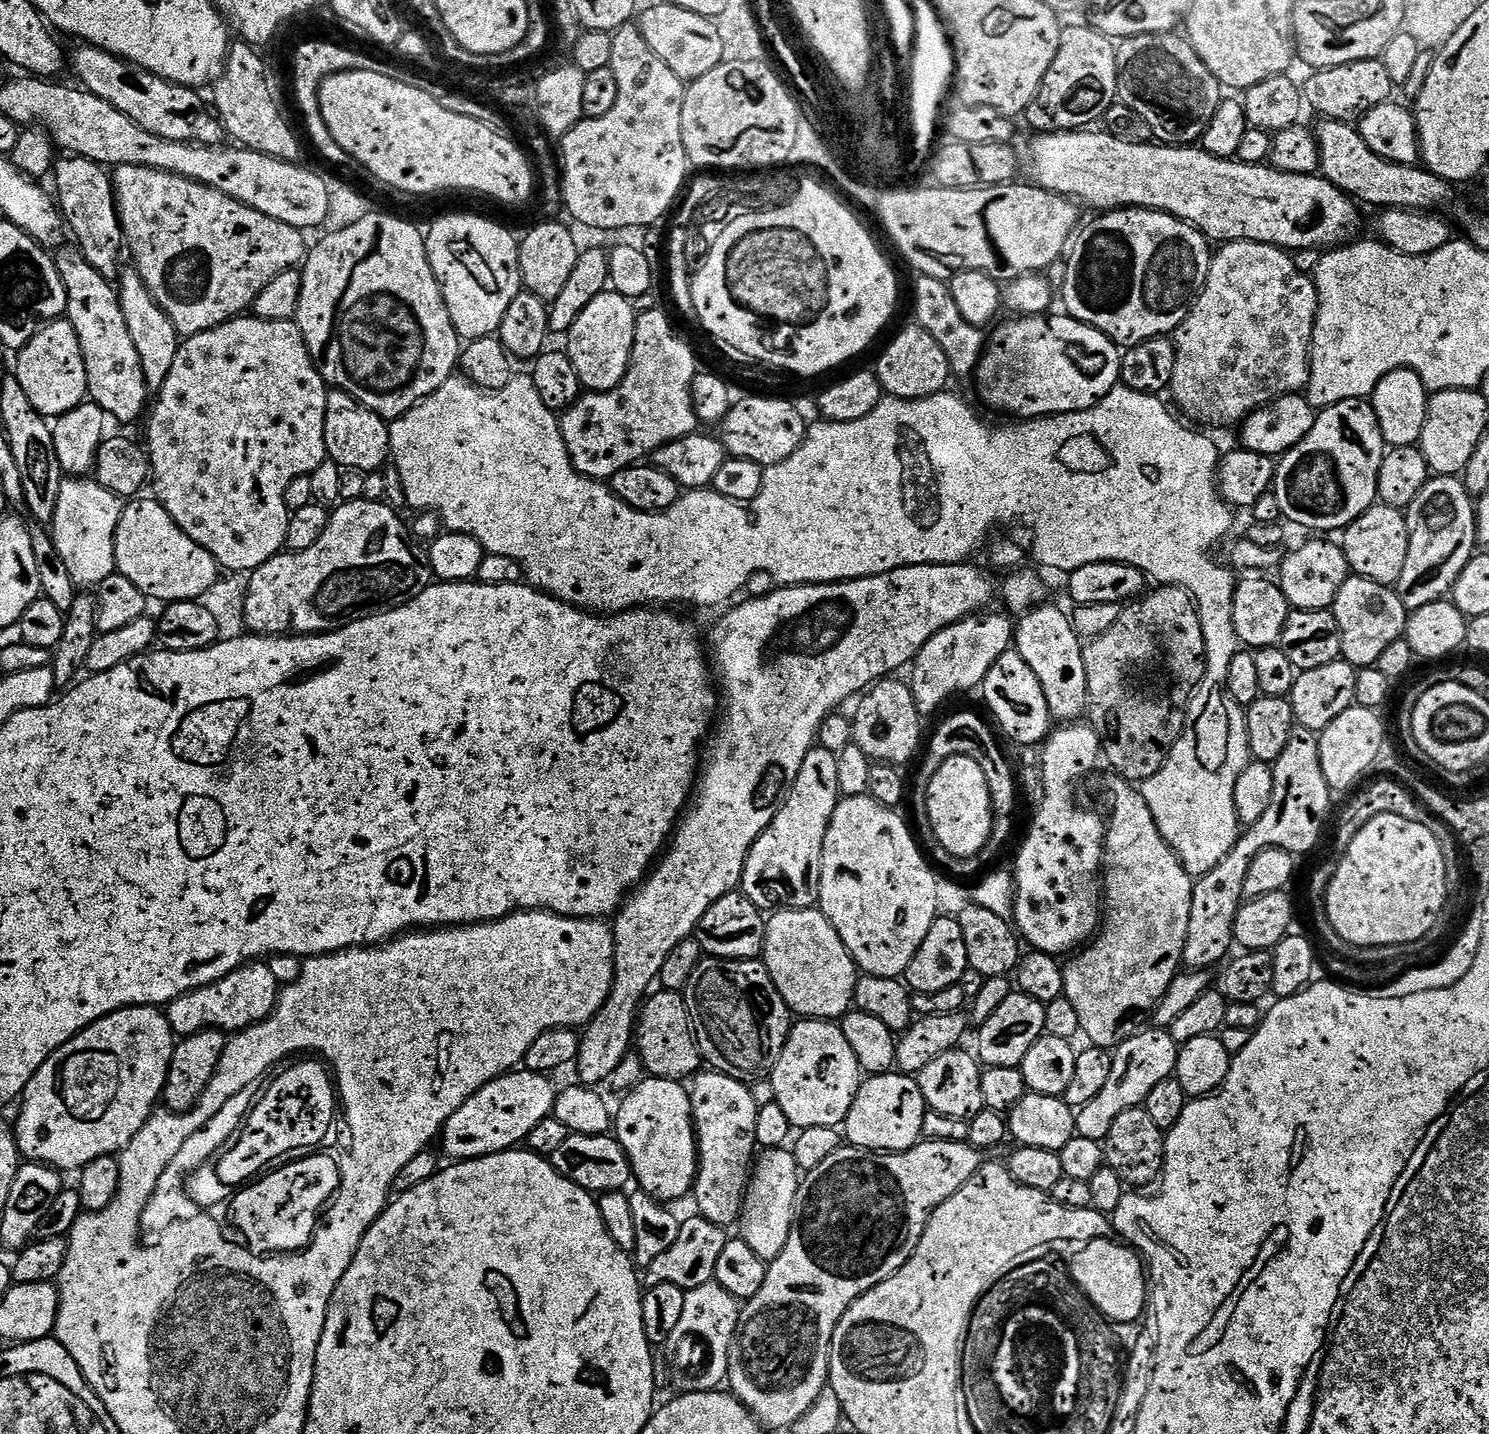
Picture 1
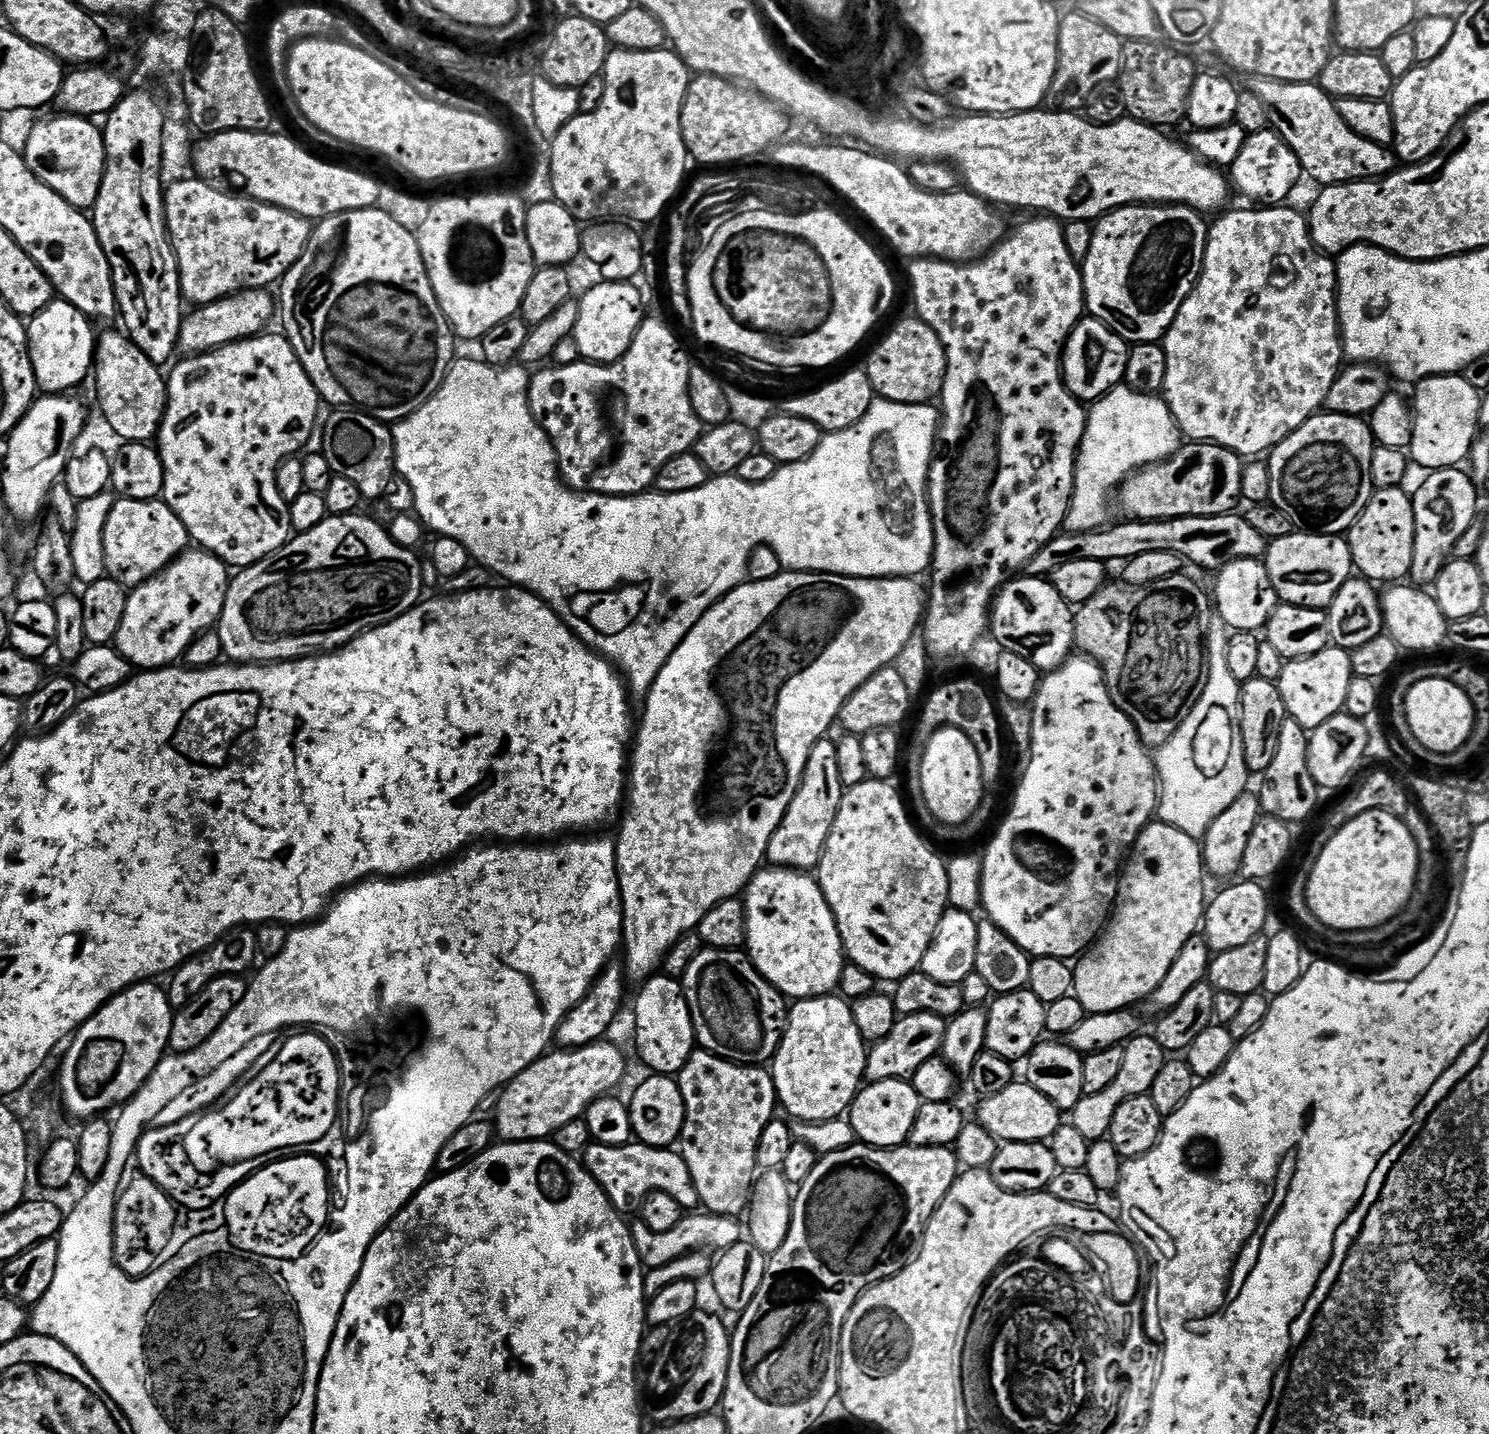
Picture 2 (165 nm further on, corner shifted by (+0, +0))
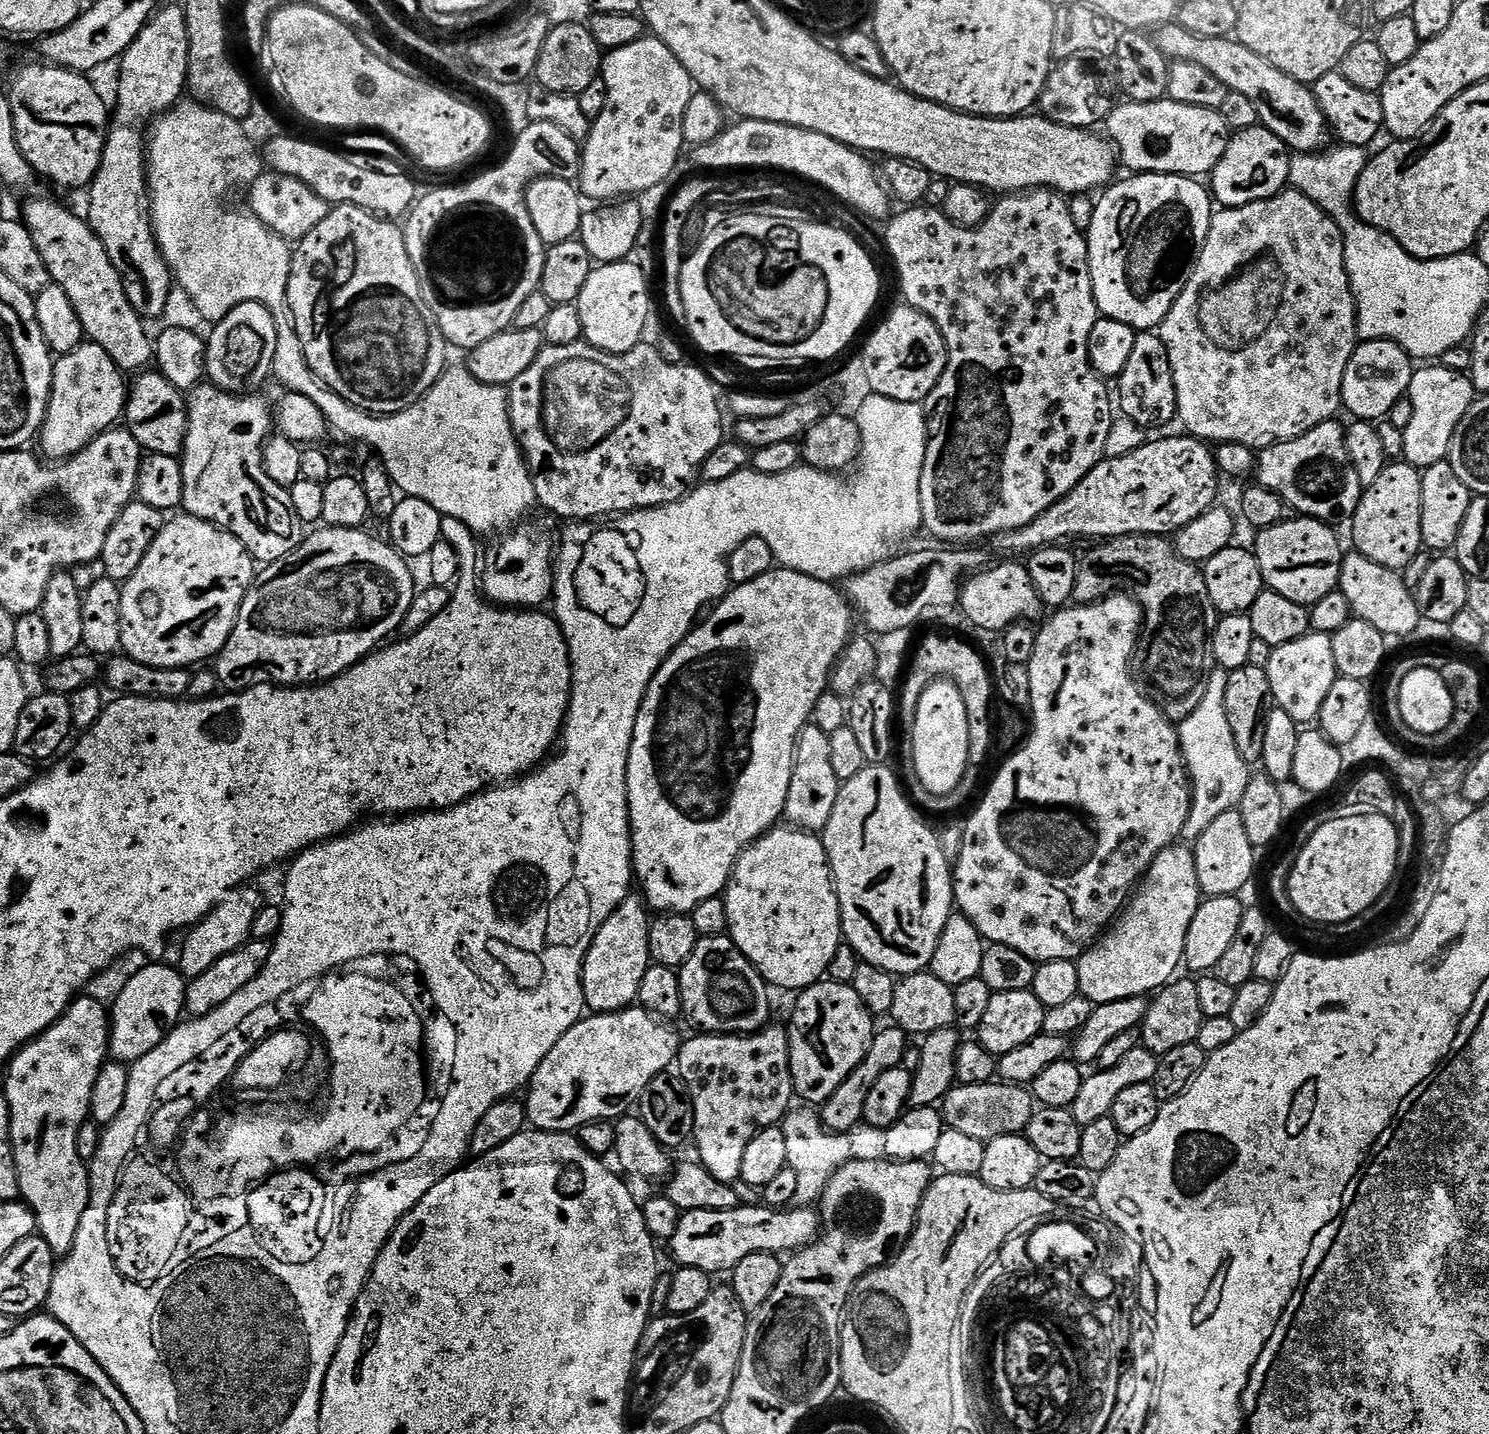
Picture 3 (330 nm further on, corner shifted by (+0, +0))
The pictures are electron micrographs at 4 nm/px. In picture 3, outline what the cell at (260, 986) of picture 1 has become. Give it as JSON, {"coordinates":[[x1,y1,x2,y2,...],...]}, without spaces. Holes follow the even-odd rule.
{"coordinates":[[241,886,235,892,229,892,221,904,213,906,210,914,202,917,198,923,187,929,184,945,180,948,180,972,188,980,198,978,198,974,206,974,218,958,226,958,234,950,252,939,254,918,258,918,260,909,264,907,265,897,260,897,260,892,253,886]]}

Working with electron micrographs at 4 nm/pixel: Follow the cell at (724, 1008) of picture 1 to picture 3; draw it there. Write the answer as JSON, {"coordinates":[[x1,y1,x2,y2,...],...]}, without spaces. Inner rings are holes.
{"coordinates":[[725,934,714,938,701,938,698,946,694,946,694,954,690,954,688,961,678,969,678,975,683,1019,688,1019,701,1033,717,1036,748,1036,751,1032,759,1032,769,1023,769,985,760,971,744,957,742,950,738,950,731,936]]}

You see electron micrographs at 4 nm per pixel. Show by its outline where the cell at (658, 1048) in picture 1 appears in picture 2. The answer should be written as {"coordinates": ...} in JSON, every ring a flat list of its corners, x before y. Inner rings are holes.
{"coordinates":[[654,974,641,985,641,992,634,1004,634,1032,636,1046,643,1062,655,1075,679,1075,686,1062,696,1050,696,1031,693,1028,693,1016,686,1002,683,983,677,977]]}

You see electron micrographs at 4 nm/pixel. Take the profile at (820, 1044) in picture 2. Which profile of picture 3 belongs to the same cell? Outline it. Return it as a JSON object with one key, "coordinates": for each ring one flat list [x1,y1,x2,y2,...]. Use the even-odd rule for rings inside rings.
{"coordinates":[[825,978,820,983,811,984,810,987,803,989,797,996,800,997,796,1000,792,1021,787,1021,786,1024,790,1046,788,1061,792,1075,792,1091,799,1099,801,1096,802,1099,809,1100,807,1102,809,1105,819,1106,828,1101,830,1094,834,1094,834,1090,838,1090,838,1086,842,1086,842,1082,850,1078,858,1062,866,1058,874,1035,874,1027,872,1028,874,1017,866,1010,862,998,858,998,851,984,840,984,836,980]]}

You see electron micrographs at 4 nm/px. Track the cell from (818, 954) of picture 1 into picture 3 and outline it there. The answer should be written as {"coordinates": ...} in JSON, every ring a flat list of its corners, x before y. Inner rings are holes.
{"coordinates":[[791,826,773,828,738,858,723,898,728,915,727,935,773,989,803,990,825,979,830,962,840,949,842,933,836,884,832,880,824,841,819,835]]}

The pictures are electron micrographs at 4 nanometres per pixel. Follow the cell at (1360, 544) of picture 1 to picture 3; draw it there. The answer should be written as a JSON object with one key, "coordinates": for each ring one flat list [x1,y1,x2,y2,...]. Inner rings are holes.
{"coordinates":[[1389,462,1373,484,1361,491,1356,512,1350,517,1352,545,1378,566,1403,570,1424,548,1422,538,1422,472,1407,462]]}

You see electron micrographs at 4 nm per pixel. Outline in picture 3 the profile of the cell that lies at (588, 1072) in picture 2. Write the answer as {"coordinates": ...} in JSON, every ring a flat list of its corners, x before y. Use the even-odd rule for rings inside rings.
{"coordinates":[[643,1006,623,1008,621,1012,601,1012,588,1014,542,1058,538,1070,526,1085,526,1107,528,1124,541,1132,575,1133,586,1122,595,1120,617,1121,625,1114,631,1113,639,1105,646,1086,656,1076,663,1076,668,1068,677,1063,680,1054,682,1036,679,1036,671,1023,657,1018]]}

